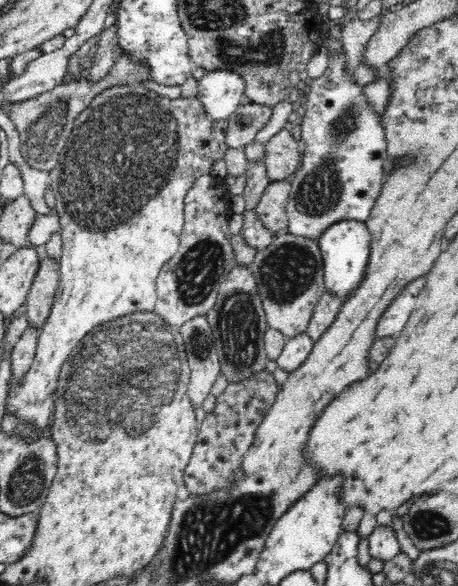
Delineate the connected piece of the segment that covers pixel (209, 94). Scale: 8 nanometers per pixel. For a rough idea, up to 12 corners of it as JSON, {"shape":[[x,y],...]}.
{"shape":[[212,70],[198,81],[198,98],[214,120],[244,103],[244,78]]}

